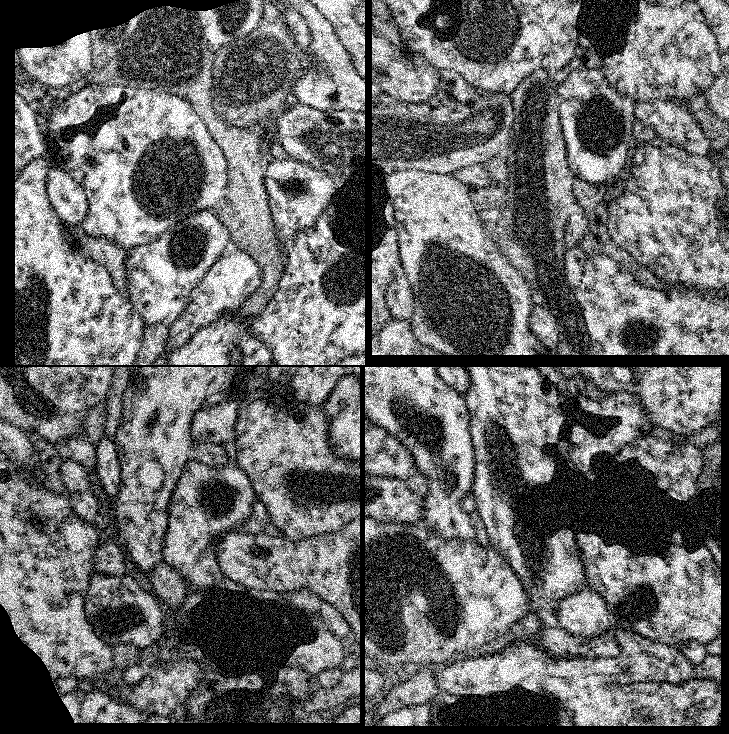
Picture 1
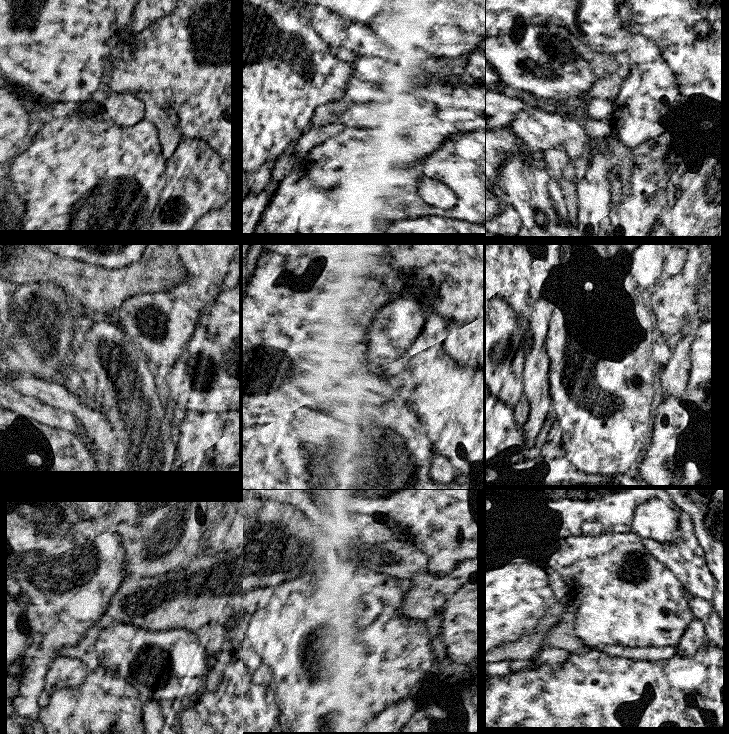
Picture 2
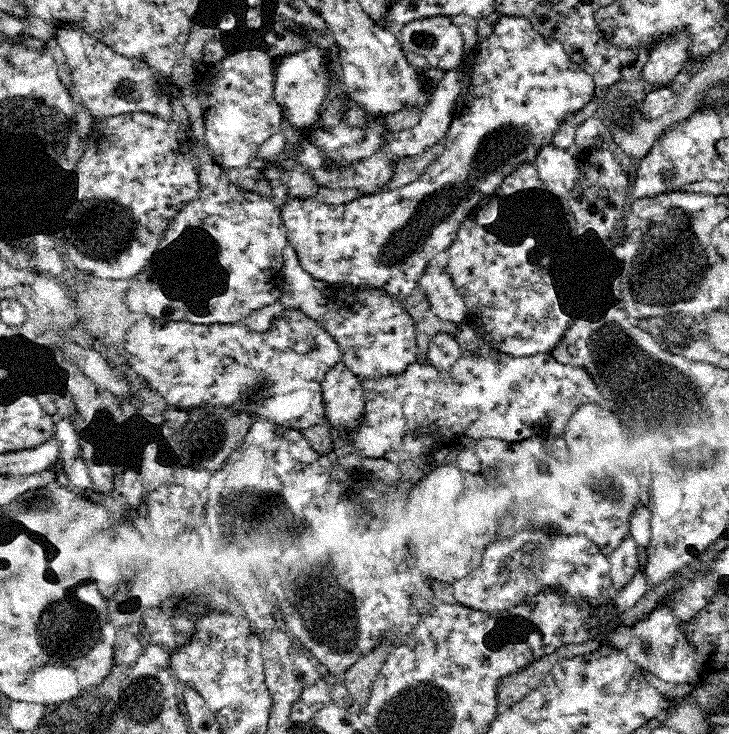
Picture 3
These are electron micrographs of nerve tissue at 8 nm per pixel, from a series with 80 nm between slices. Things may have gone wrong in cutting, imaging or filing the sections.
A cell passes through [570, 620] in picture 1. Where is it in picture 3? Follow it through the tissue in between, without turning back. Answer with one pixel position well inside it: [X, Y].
[595, 435]

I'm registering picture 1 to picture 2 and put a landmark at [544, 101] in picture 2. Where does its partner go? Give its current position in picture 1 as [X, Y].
[153, 596]

